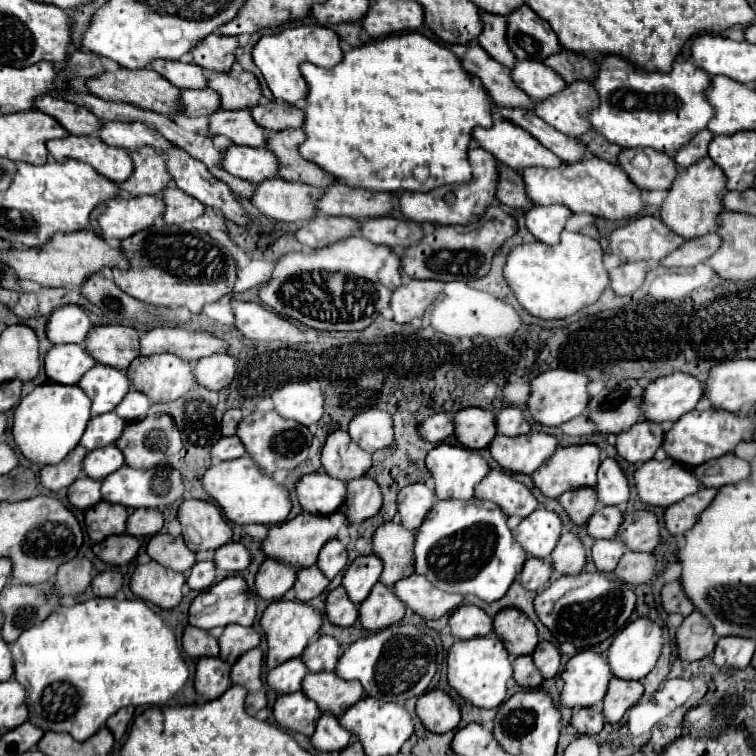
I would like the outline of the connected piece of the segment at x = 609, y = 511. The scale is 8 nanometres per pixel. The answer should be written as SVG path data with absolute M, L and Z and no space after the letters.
M600 506L596 508L594 516L590 516L590 522L586 522L586 532L590 538L614 538L618 526L622 524L624 512L616 506Z

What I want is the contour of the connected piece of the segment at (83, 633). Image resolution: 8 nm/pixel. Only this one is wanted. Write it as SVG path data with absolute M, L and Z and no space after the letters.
M92 598L70 608L60 608L42 624L28 628L10 646L14 680L26 688L30 722L42 730L68 732L84 742L124 706L164 706L188 680L188 668L176 646L174 632L142 600Z

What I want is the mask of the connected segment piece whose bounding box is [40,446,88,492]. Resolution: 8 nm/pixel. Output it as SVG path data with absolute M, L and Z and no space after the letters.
M78 446L60 464L44 466L40 470L42 486L48 488L48 490L54 490L54 492L58 492L62 488L68 488L80 476L80 472L82 472L82 458L86 456L86 452L88 450L84 446Z

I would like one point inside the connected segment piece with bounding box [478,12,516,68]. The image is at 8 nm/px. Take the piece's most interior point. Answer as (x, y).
(493, 38)

